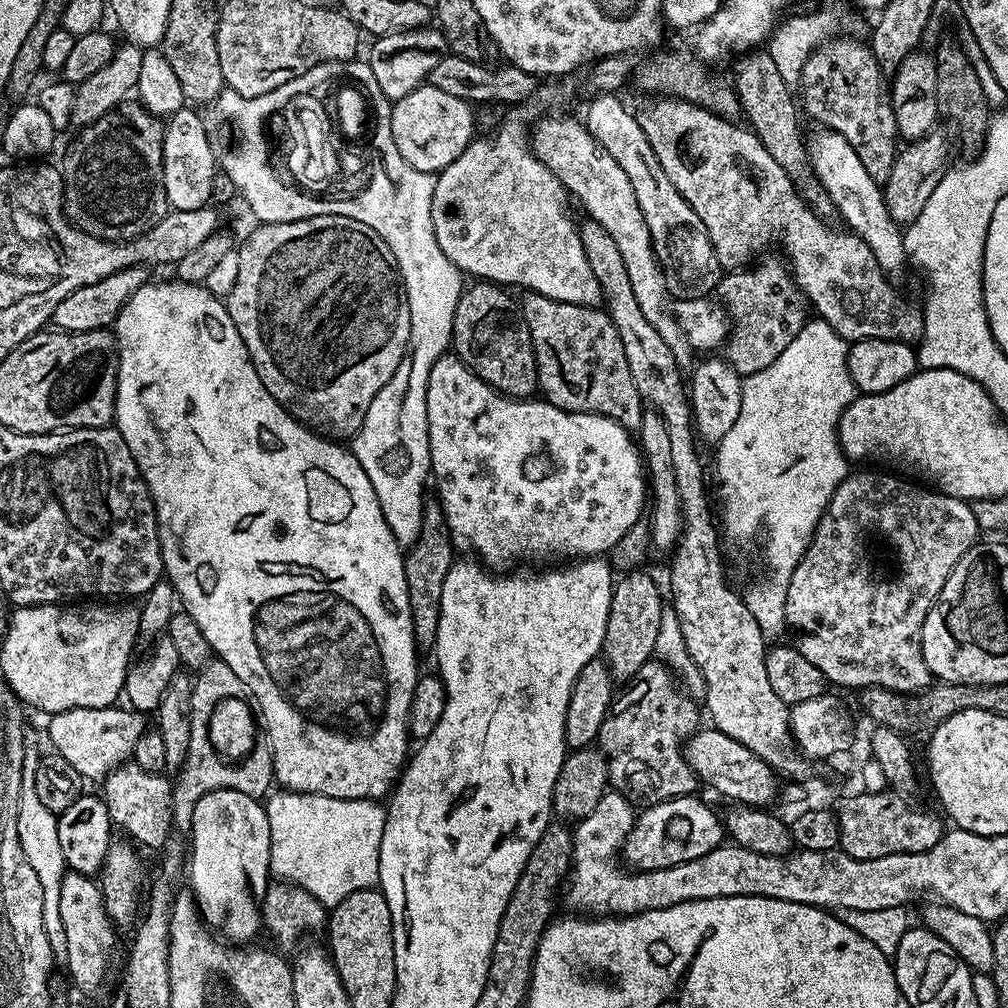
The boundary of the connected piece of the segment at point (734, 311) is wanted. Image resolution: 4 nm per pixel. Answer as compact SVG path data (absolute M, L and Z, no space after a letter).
M761 255L745 267L725 271L718 285L731 324L728 339L722 345L722 356L741 378L766 370L810 319L810 303L796 284L789 265L768 255Z

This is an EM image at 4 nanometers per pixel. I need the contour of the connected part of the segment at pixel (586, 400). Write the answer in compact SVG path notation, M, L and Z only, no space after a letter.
M528 292L525 297L525 300L519 301L518 307L530 330L536 355L538 388L543 399L567 412L602 414L609 416L623 428L639 429L646 405L638 394L638 386L634 386L634 377L630 374L630 362L626 362L626 350L622 348L622 338L618 336L618 330L608 317L607 311L600 306L558 302L537 292Z

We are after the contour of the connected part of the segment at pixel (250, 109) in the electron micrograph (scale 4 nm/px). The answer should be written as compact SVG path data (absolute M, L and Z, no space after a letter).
M353 58L326 60L266 94L237 99L237 104L229 106L228 116L236 120L240 145L225 156L223 153L222 172L244 195L249 210L257 216L260 224L281 224L315 216L354 218L354 222L370 226L370 230L390 246L400 267L410 306L409 346L398 370L394 370L394 378L390 378L390 382L378 390L374 402L370 402L362 426L350 441L350 450L358 458L362 470L366 470L374 494L378 494L378 506L382 506L386 526L390 526L400 545L411 546L419 538L424 525L424 483L429 483L432 466L426 418L430 370L432 363L449 347L454 310L466 287L466 276L458 266L454 266L454 262L450 262L450 258L446 258L446 254L442 254L442 246L438 246L438 238L434 238L432 199L436 176L414 170L414 166L398 154L390 130L392 104L380 97L382 89L374 78L374 70L370 70L363 59Z

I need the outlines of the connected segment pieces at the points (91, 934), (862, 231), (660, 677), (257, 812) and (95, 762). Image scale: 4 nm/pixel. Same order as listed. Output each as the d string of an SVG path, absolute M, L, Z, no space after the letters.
M65 871L60 883L58 914L62 914L62 930L66 930L66 954L63 959L68 963L68 976L73 986L80 992L98 991L108 976L112 947L118 935L116 925L106 914L99 883L77 872Z
M816 130L811 137L807 137L808 163L812 165L812 173L815 174L825 190L830 194L838 209L839 219L844 219L849 229L861 236L870 250L877 258L878 266L886 274L900 272L904 268L904 234L901 225L894 222L890 210L884 201L881 185L874 178L870 178L866 166L862 166L862 158L842 138L842 134L831 130Z
M656 658L646 661L642 670L634 674L634 678L625 688L628 689L621 696L619 693L613 699L610 715L606 722L602 722L598 741L606 757L609 785L636 806L647 806L693 795L697 791L698 781L694 770L690 770L682 749L701 727L701 709L696 709L695 702L687 696L689 693L678 683L672 669L666 664L661 664Z
M239 788L208 792L198 798L192 811L190 839L192 852L190 848L186 880L192 883L190 895L196 901L201 920L233 945L255 941L252 939L262 932L262 905L270 887L267 807L257 797L242 794Z
M119 707L111 708L71 708L57 712L48 724L48 740L53 744L55 755L66 758L74 770L85 781L103 781L108 773L119 768L131 757L136 738L145 731L145 717L135 710L119 712Z

